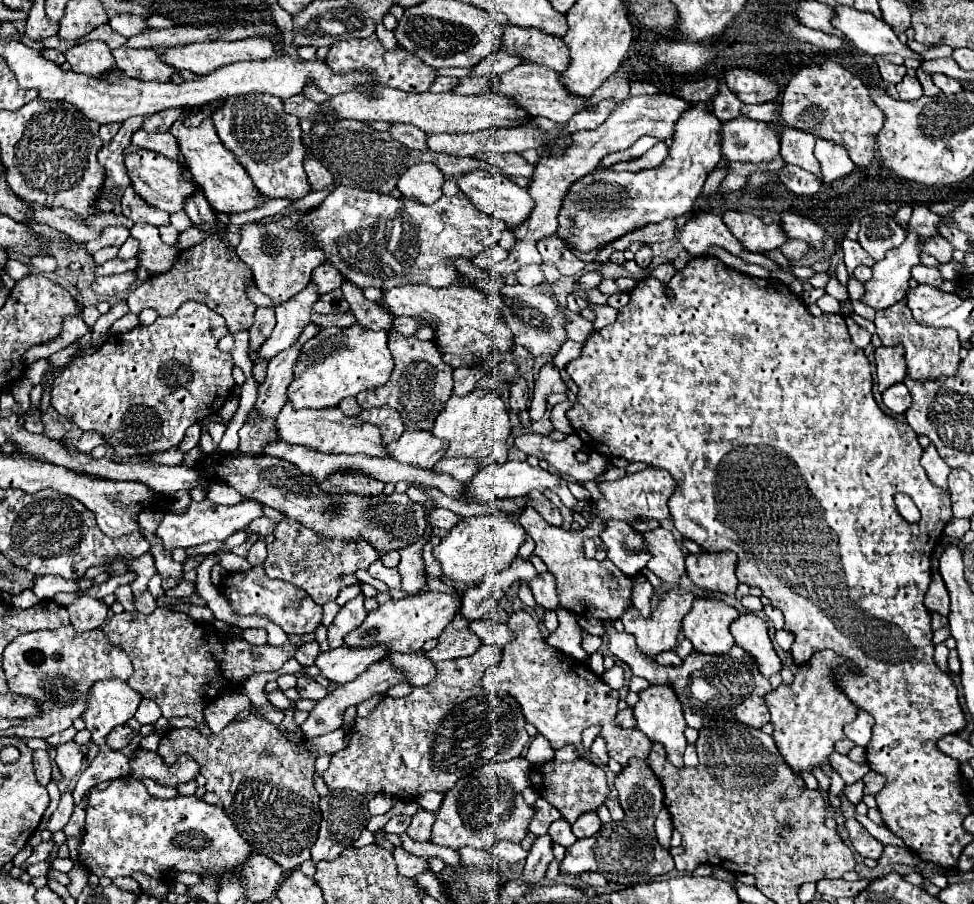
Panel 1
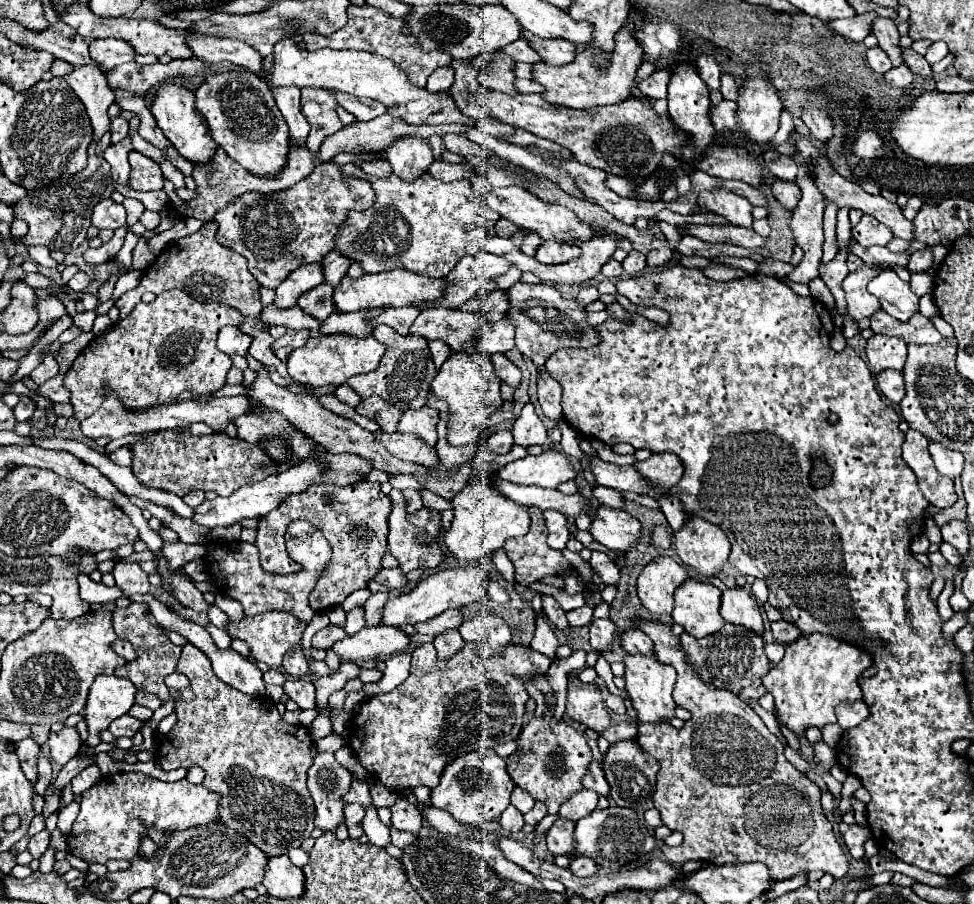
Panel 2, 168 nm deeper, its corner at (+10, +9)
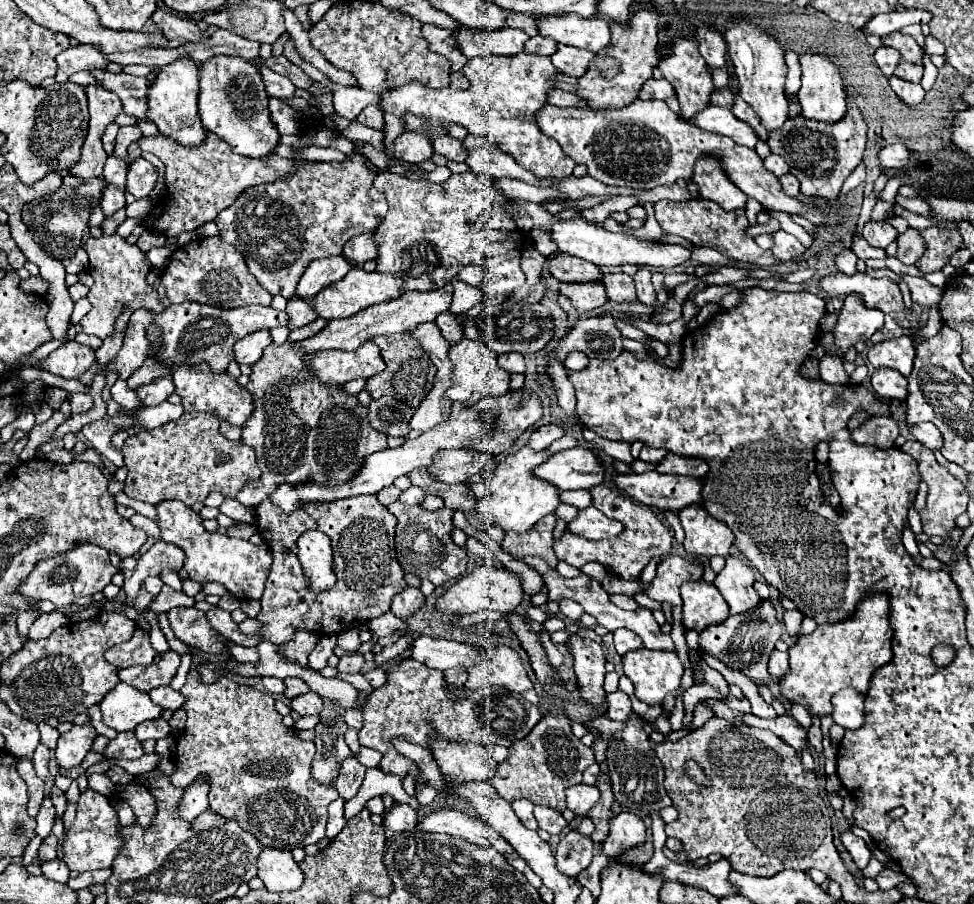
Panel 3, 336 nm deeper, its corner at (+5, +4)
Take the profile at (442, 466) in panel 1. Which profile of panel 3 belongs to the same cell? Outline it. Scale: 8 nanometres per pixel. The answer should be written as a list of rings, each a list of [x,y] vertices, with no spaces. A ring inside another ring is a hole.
[[[545,424],[545,426],[535,428],[525,444],[531,450],[543,450],[545,446],[549,446],[553,440],[557,440],[561,436],[563,436],[563,428],[559,424]]]

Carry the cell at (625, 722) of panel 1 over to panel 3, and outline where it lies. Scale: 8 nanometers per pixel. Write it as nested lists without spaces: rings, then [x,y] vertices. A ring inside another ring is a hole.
[[[623,692],[607,694],[607,702],[609,702],[609,710],[607,710],[609,718],[619,720],[619,722],[629,720],[629,714],[633,712],[633,708],[631,708],[631,700],[627,694],[623,694]]]

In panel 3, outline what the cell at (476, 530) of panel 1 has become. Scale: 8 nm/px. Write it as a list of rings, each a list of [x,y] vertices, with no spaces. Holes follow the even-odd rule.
[[[523,446],[521,450],[507,454],[505,460],[497,462],[497,468],[493,472],[491,482],[487,484],[487,496],[477,500],[477,510],[475,514],[467,514],[469,526],[475,530],[483,530],[489,520],[497,520],[497,526],[503,532],[515,532],[515,534],[525,534],[535,526],[535,522],[547,514],[553,514],[557,504],[559,504],[559,492],[555,486],[549,482],[541,482],[531,476],[531,470],[543,464],[549,458],[545,450],[533,452],[531,448]]]

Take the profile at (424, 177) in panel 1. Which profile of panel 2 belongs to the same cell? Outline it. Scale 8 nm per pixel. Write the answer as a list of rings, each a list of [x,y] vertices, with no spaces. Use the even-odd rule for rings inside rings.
[[[400,137],[384,153],[392,165],[392,171],[404,179],[424,173],[434,161],[428,139],[420,137]]]

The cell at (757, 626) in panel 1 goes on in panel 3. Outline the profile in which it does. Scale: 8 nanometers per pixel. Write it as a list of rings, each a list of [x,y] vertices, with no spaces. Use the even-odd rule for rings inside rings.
[[[727,556],[725,560],[727,564],[713,584],[729,604],[729,614],[743,614],[757,608],[763,600],[753,590],[753,570],[739,558]]]

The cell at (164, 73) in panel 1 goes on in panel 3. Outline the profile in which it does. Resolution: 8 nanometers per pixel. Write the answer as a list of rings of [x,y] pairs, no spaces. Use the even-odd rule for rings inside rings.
[[[79,44],[75,48],[67,48],[57,56],[57,76],[59,84],[67,82],[67,78],[79,70],[93,70],[93,68],[107,68],[111,64],[103,50],[95,50],[95,46]]]

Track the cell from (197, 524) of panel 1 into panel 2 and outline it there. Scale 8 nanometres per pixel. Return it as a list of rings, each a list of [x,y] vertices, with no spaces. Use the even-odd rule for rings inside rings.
[[[318,451],[316,457],[310,457],[306,461],[300,461],[296,465],[292,465],[286,471],[280,471],[260,483],[248,483],[244,487],[240,487],[236,493],[232,493],[230,497],[216,497],[214,501],[204,501],[200,507],[196,507],[194,513],[194,521],[204,525],[204,527],[226,527],[232,523],[238,523],[244,517],[264,517],[266,513],[270,513],[272,509],[280,507],[280,503],[290,497],[290,495],[298,495],[304,493],[308,487],[312,485],[352,485],[358,481],[364,481],[368,477],[368,473],[374,469],[374,463],[370,459],[364,459],[360,455],[354,453],[340,453],[340,455],[332,455],[332,453],[322,453]]]

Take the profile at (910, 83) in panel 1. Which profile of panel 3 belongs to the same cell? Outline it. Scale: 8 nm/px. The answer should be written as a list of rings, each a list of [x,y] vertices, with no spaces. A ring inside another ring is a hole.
[[[891,76],[891,78],[889,78],[889,84],[891,84],[891,88],[895,90],[895,94],[897,94],[903,102],[907,102],[909,106],[919,104],[919,102],[923,100],[923,96],[925,96],[925,90],[923,90],[919,84],[905,82],[903,78]]]

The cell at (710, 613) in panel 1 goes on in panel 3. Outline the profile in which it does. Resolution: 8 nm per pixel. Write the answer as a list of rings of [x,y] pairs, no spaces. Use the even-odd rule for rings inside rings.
[[[705,580],[685,582],[681,586],[683,598],[683,624],[687,630],[701,632],[711,624],[721,624],[729,616],[727,602],[715,588]]]

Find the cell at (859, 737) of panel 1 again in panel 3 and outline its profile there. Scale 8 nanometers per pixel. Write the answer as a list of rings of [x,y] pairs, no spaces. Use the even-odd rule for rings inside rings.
[[[841,690],[837,696],[833,696],[833,720],[835,724],[857,730],[865,724],[865,710],[863,710],[863,694],[857,690]]]

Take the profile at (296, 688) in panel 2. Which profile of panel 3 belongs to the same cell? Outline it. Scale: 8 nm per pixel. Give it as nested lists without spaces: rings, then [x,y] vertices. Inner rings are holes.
[[[307,692],[291,700],[291,708],[301,716],[313,716],[323,710],[323,698],[317,692]]]

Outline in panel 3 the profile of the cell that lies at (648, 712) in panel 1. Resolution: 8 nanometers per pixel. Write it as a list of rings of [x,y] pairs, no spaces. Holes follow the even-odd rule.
[[[633,650],[623,656],[625,676],[635,686],[635,696],[649,706],[663,706],[665,696],[681,684],[683,664],[675,652]]]

